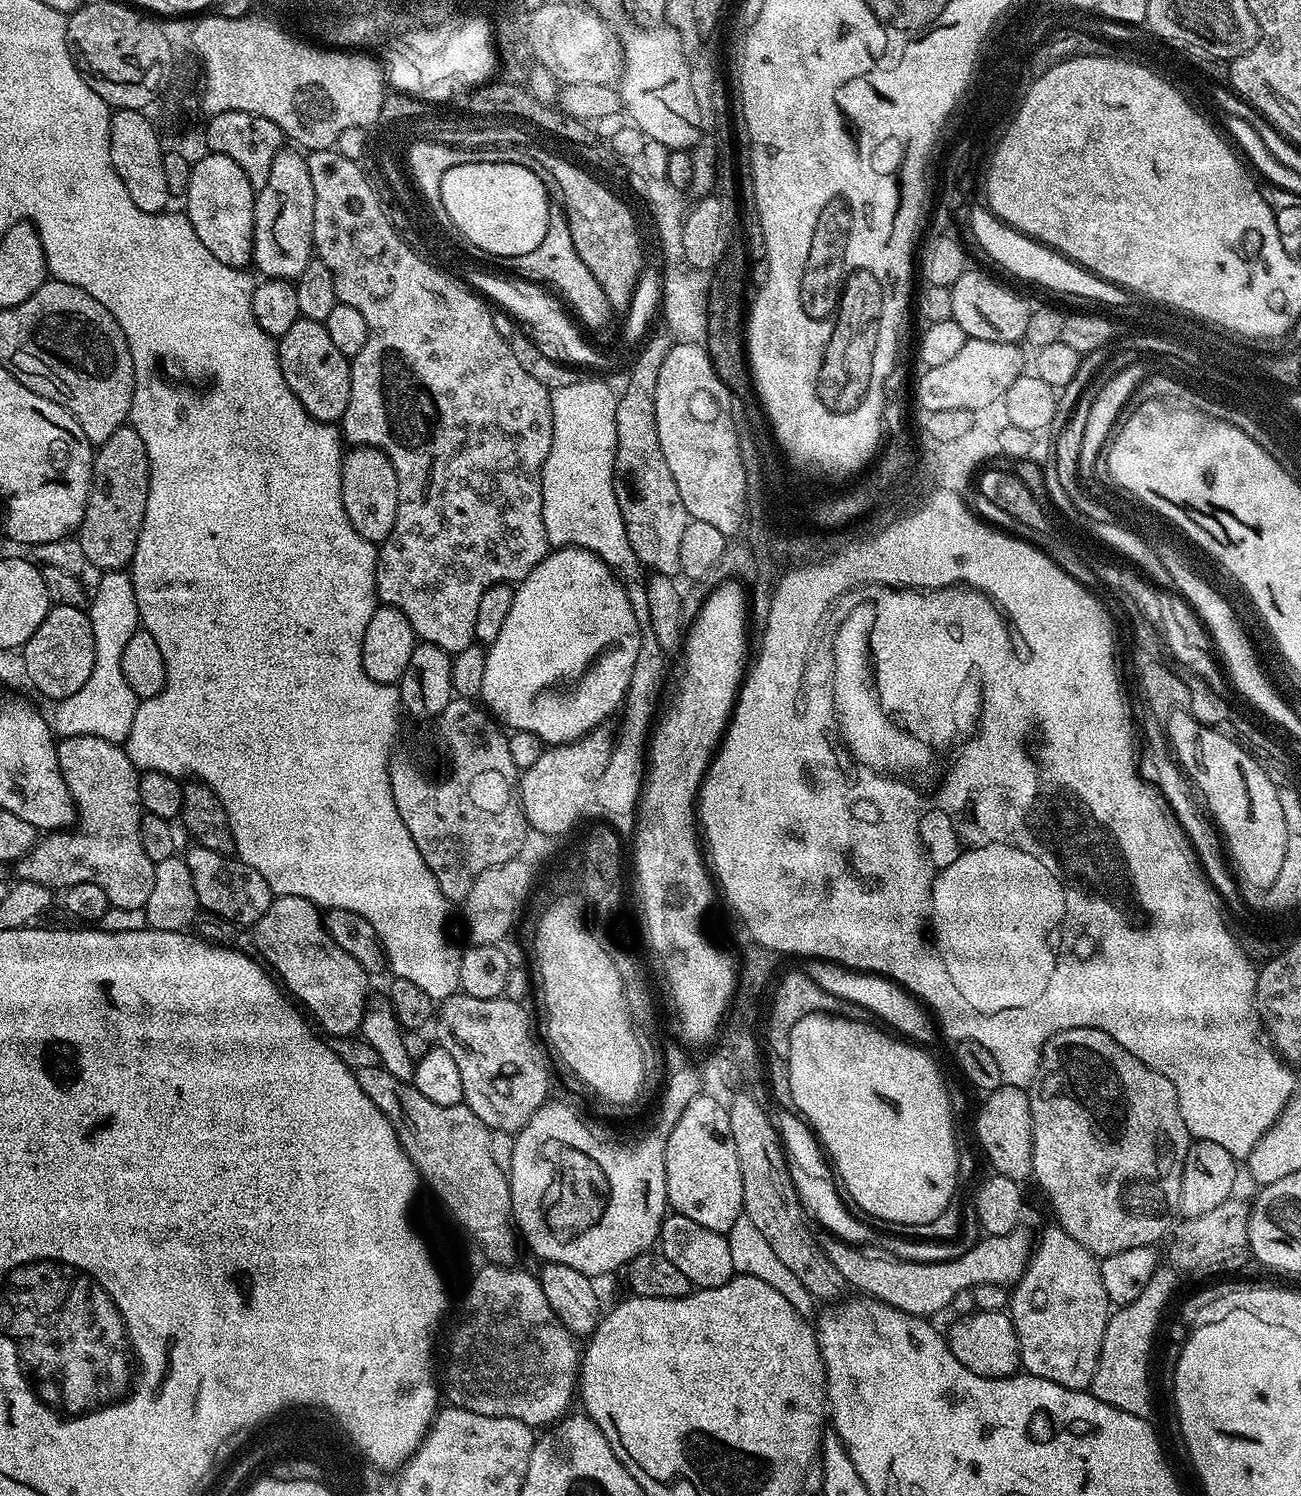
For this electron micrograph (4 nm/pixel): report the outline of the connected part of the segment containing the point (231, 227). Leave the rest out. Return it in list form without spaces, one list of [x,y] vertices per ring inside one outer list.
[[[204,154],[204,157],[193,163],[192,173],[190,174],[190,186],[186,193],[188,200],[188,213],[186,219],[194,230],[194,234],[202,241],[202,246],[231,268],[247,269],[252,264],[252,239],[254,238],[254,210],[256,209],[256,192],[253,189],[250,178],[234,162],[234,158],[226,158],[226,154]]]

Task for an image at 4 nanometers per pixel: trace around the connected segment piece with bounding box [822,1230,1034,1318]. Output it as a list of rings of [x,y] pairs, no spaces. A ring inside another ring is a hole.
[[[1024,1230],[1001,1236],[985,1235],[977,1239],[972,1248],[966,1250],[966,1254],[953,1260],[929,1264],[893,1258],[887,1254],[873,1254],[839,1238],[828,1238],[828,1241],[823,1241],[822,1247],[830,1262],[834,1262],[838,1274],[842,1274],[845,1285],[852,1287],[853,1284],[860,1291],[857,1293],[881,1300],[883,1304],[889,1304],[906,1314],[932,1318],[935,1317],[935,1312],[947,1309],[951,1305],[954,1294],[967,1288],[973,1289],[977,1284],[1015,1285],[1024,1269],[1028,1267],[1034,1240],[1033,1237],[1028,1237]]]

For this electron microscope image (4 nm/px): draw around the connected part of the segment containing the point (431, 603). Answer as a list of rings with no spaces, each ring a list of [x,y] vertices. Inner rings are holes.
[[[335,147],[323,148],[317,152],[309,151],[306,159],[310,182],[314,185],[312,246],[315,255],[332,272],[337,301],[346,306],[354,306],[354,310],[362,310],[362,318],[366,318],[368,331],[366,346],[362,346],[360,353],[350,360],[350,402],[342,421],[342,436],[347,443],[349,440],[349,445],[376,448],[384,452],[397,474],[397,518],[393,532],[378,548],[376,595],[381,605],[397,608],[402,610],[402,614],[406,614],[406,622],[410,622],[423,643],[433,644],[449,654],[455,654],[466,650],[466,646],[476,640],[474,618],[478,618],[478,601],[482,599],[482,594],[486,594],[486,590],[496,584],[512,584],[525,580],[530,570],[534,570],[534,566],[538,566],[538,562],[545,560],[549,554],[546,522],[542,522],[542,466],[546,462],[546,454],[550,454],[554,434],[550,389],[542,386],[542,382],[534,379],[518,363],[518,358],[514,358],[514,350],[510,350],[506,336],[496,329],[491,310],[483,304],[485,301],[455,275],[420,256],[402,235],[385,224],[378,198],[374,198],[372,192],[368,191],[369,183],[366,182],[357,161],[346,158]]]

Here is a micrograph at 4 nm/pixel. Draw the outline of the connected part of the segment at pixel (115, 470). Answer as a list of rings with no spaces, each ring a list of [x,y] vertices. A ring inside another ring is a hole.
[[[130,426],[114,430],[92,458],[92,485],[88,491],[88,501],[84,511],[84,521],[78,529],[78,539],[83,552],[86,553],[89,565],[100,568],[101,573],[118,572],[127,569],[134,558],[136,549],[136,533],[142,526],[142,518],[146,514],[146,498],[148,497],[148,455],[142,438]]]

